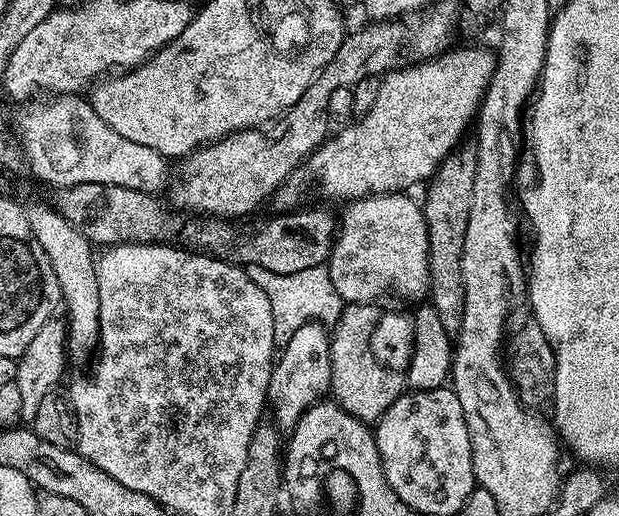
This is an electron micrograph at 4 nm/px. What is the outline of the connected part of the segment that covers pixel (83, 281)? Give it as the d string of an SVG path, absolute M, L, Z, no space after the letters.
M37 202L26 209L25 215L31 224L31 232L35 232L35 240L47 252L47 260L51 260L51 268L55 268L55 276L61 285L61 301L64 309L69 309L67 317L67 350L70 355L78 354L81 358L92 359L98 353L101 344L101 329L99 328L99 280L95 265L95 250L83 236L81 227L73 226L52 205L44 206Z

